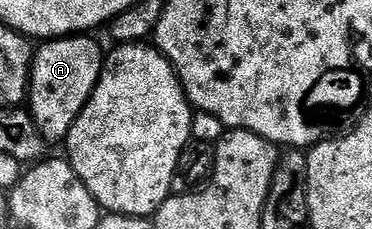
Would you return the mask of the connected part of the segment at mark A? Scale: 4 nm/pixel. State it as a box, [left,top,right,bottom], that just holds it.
[26,33,106,143]

